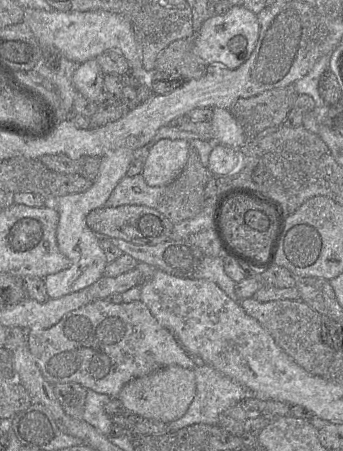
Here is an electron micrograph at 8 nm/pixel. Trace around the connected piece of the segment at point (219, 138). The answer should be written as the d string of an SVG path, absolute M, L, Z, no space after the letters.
M218 107L212 109L213 117L210 123L213 129L213 140L208 141L240 149L248 138L236 118L229 109Z

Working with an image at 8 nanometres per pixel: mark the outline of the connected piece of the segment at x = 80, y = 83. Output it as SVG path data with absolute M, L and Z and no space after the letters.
M91 59L78 66L72 82L78 93L99 104L102 103L104 76L97 60Z

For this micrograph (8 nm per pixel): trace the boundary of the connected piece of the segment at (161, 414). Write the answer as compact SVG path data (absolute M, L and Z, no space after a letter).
M169 365L145 376L130 380L122 387L117 398L124 408L133 414L141 418L158 420L168 424L185 415L195 395L194 369Z

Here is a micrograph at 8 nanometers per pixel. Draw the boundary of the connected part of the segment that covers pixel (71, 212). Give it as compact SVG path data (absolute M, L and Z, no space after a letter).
M122 148L102 156L98 176L89 189L84 192L61 196L51 203L59 213L56 231L58 249L71 260L71 265L65 270L49 274L43 278L49 298L60 298L83 290L104 275L108 262L100 245L100 236L88 227L86 216L90 211L106 206L106 202L114 188L127 175L134 154L135 150Z

